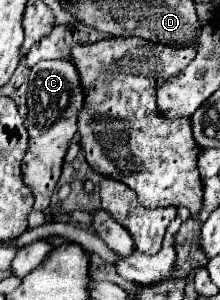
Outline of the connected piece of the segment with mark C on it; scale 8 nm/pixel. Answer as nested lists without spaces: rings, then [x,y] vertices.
[[[40,61],[32,67],[28,79],[28,149],[22,159],[22,181],[30,187],[34,195],[34,207],[44,211],[50,205],[50,197],[62,173],[64,155],[68,151],[70,139],[76,135],[76,117],[78,109],[84,103],[84,95],[80,89],[80,79],[76,67],[66,61]]]

